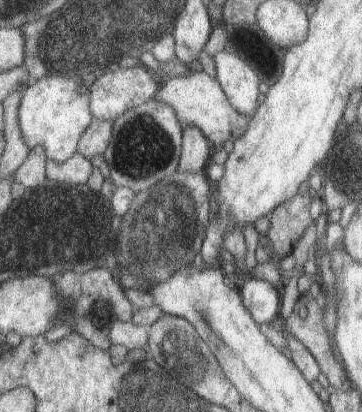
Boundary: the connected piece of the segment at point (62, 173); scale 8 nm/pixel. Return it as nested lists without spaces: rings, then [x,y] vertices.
[[[77,152],[75,156],[71,156],[67,162],[55,162],[55,160],[47,160],[47,166],[45,166],[45,172],[47,172],[47,178],[51,180],[57,180],[59,184],[87,184],[91,172],[95,168],[91,166],[89,158],[83,156],[81,152]]]

